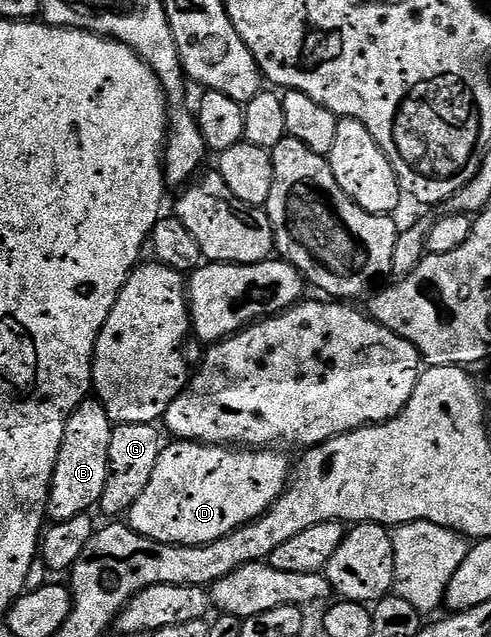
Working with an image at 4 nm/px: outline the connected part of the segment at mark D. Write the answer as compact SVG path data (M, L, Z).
M172 441L172 444L165 446L158 457L158 465L154 465L154 474L150 476L150 485L146 485L146 490L142 492L142 497L134 501L134 505L129 509L126 516L127 526L132 527L142 537L153 539L159 543L173 543L179 547L200 547L204 543L213 543L222 537L226 537L232 531L237 531L239 527L245 527L248 523L255 523L258 516L264 514L271 508L272 504L284 488L287 487L290 478L290 466L288 459L280 449L237 449L232 445L217 445L215 443L198 443L195 441Z

